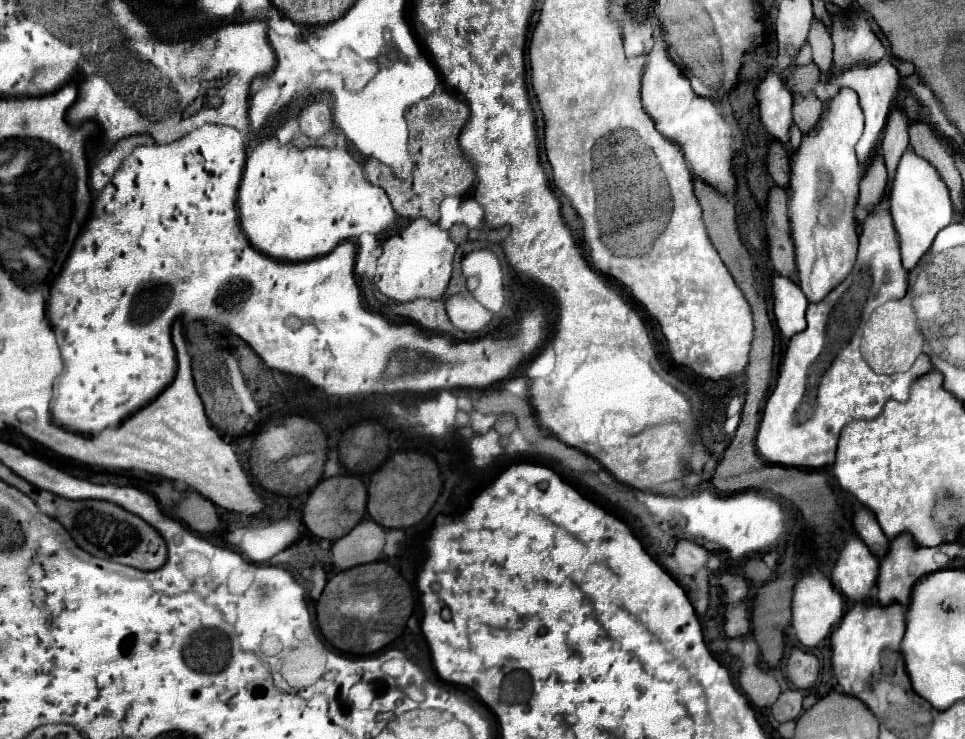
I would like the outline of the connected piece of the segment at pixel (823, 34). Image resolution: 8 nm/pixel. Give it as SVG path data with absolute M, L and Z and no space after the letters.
M812 19L808 41L810 41L812 53L814 53L812 61L820 67L822 73L828 73L832 67L832 39L830 39L826 25L820 23L818 19Z

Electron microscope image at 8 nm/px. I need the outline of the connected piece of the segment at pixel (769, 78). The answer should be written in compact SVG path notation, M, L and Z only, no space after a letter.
M768 71L756 87L758 113L762 125L778 139L788 141L788 127L792 123L792 93L786 89L778 73Z

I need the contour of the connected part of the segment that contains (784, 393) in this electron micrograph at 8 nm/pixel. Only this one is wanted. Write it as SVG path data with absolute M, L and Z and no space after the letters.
M888 201L882 203L864 219L864 229L860 235L860 247L858 247L858 259L848 275L848 279L838 285L824 301L810 303L806 311L808 327L802 333L796 333L784 351L784 359L780 365L780 375L776 379L774 391L766 399L760 425L758 425L758 437L756 437L756 449L764 457L764 461L784 467L824 467L834 463L836 455L836 443L840 437L840 431L852 423L852 421L868 421L876 419L888 399L904 401L908 399L910 385L924 373L932 371L930 359L920 357L906 373L894 373L894 375L878 375L874 373L868 363L860 355L860 335L862 327L868 321L870 313L890 301L890 299L902 299L906 293L906 269L900 263L900 247L896 241L894 223L888 211Z

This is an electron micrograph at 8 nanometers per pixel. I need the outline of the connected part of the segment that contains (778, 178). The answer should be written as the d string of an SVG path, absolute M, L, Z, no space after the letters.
M772 139L768 145L766 165L768 165L768 173L774 179L774 183L778 187L786 187L788 185L788 151L776 139Z

